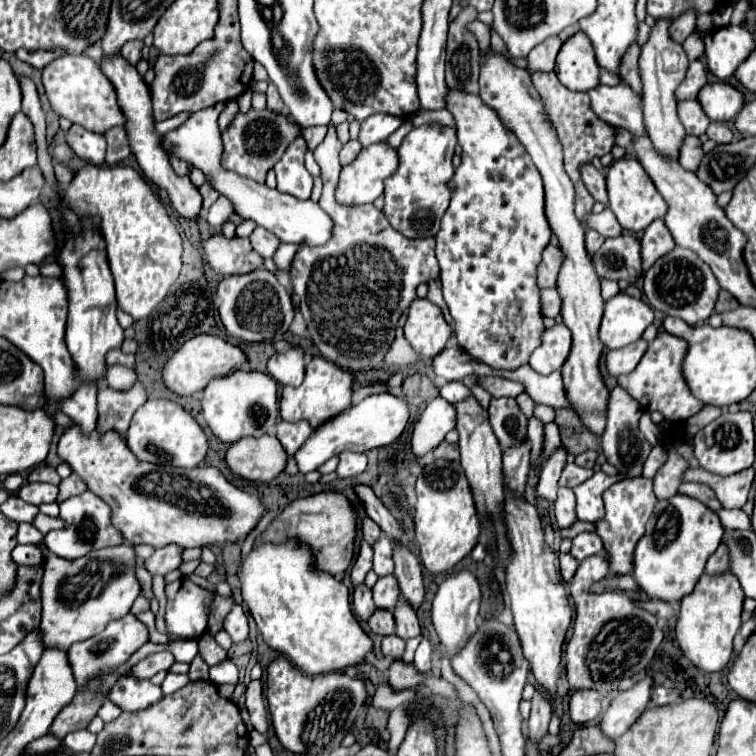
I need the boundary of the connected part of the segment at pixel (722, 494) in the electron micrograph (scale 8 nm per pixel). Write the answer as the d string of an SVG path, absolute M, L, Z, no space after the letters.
M698 467L698 469L688 469L684 473L684 481L696 481L696 483L706 481L714 489L714 493L720 499L720 503L724 505L724 509L740 509L746 503L748 491L752 487L754 467L748 467L748 469L728 475L728 477L708 473L702 467Z

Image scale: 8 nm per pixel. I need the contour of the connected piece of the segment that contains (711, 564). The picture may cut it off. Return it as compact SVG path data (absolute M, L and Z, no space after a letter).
M722 543L716 553L710 557L710 561L706 563L706 573L708 575L722 575L730 571L730 551L728 547Z

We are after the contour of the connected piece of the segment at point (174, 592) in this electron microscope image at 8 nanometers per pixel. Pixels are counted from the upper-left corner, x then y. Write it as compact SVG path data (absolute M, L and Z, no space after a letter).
M182 577L182 579L176 579L166 585L166 599L168 599L166 601L166 623L170 625L170 633L176 633L184 639L204 633L206 621L208 621L208 605L212 601L210 591L198 587L188 577Z

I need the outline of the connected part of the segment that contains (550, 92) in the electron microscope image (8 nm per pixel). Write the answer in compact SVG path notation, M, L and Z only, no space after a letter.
M548 71L548 73L536 72L531 77L532 85L534 85L534 89L538 89L538 95L544 103L546 117L548 117L550 125L554 127L554 131L556 131L562 147L564 147L564 169L566 169L568 177L572 179L574 191L576 191L574 211L576 211L576 217L582 219L592 211L594 199L590 197L588 189L584 187L584 181L580 177L580 167L586 165L586 163L592 163L594 157L602 157L602 155L612 151L612 147L616 145L616 127L612 127L610 123L596 117L596 113L590 107L588 93L574 93L574 91L566 89L558 81L554 71Z

